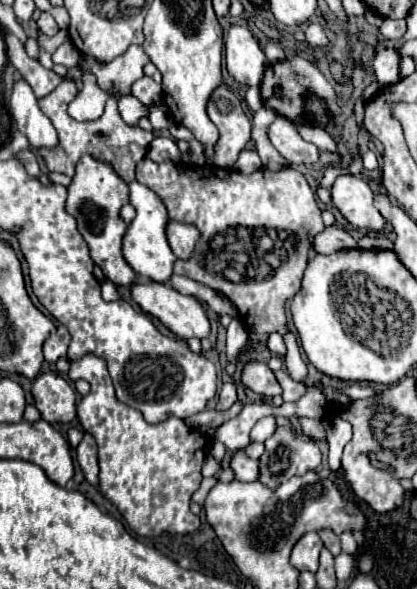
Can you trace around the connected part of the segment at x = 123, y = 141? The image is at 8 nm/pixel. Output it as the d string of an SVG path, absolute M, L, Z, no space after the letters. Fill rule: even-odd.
M63 79L49 95L39 99L41 111L51 119L51 123L57 129L57 135L59 135L59 143L55 145L55 149L45 149L45 147L37 149L37 153L45 159L49 171L59 171L59 173L65 173L65 175L71 177L79 157L89 153L99 161L111 163L113 169L119 173L119 177L123 181L127 181L127 183L133 181L135 179L135 165L145 157L147 147L153 139L153 133L143 131L141 127L127 125L123 121L121 113L117 111L117 101L113 97L107 99L107 105L105 105L105 111L103 111L101 119L91 121L91 123L79 123L79 121L75 121L67 115L67 105L73 99L75 99L75 83L71 79Z

